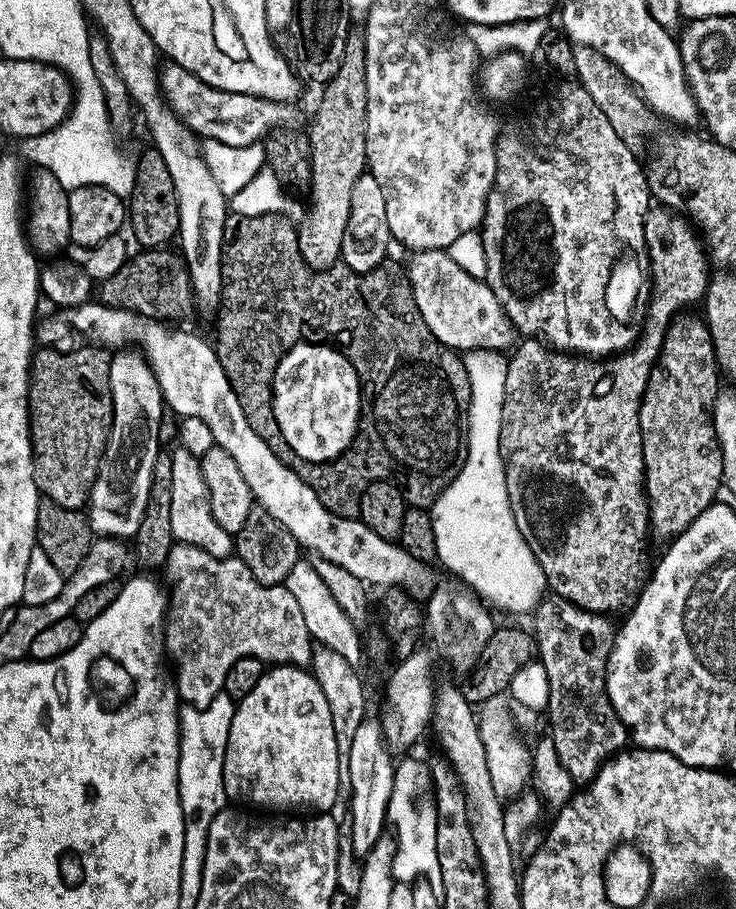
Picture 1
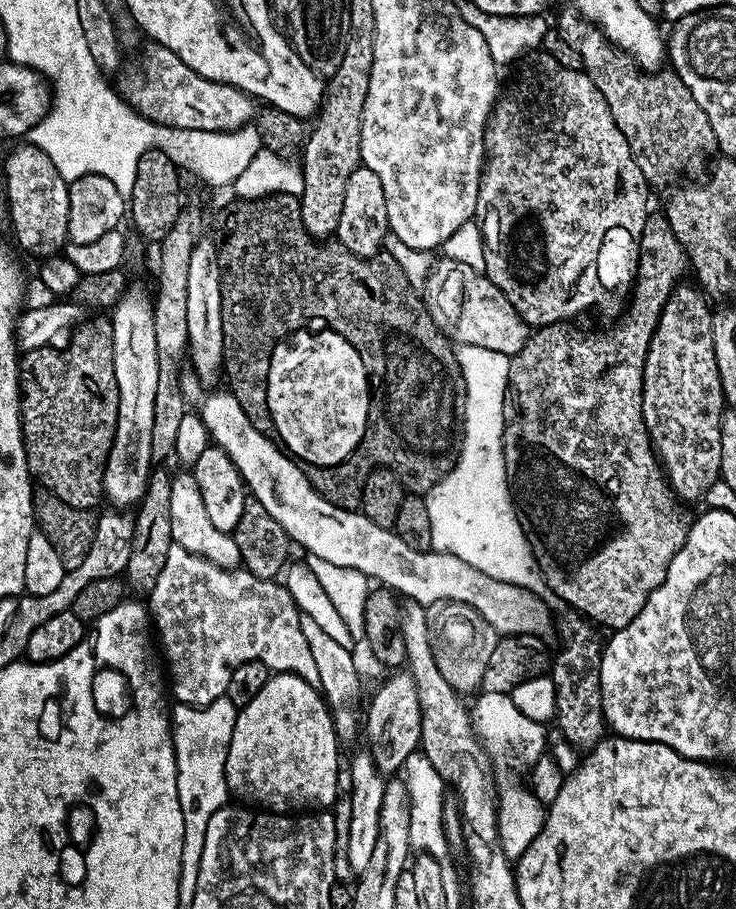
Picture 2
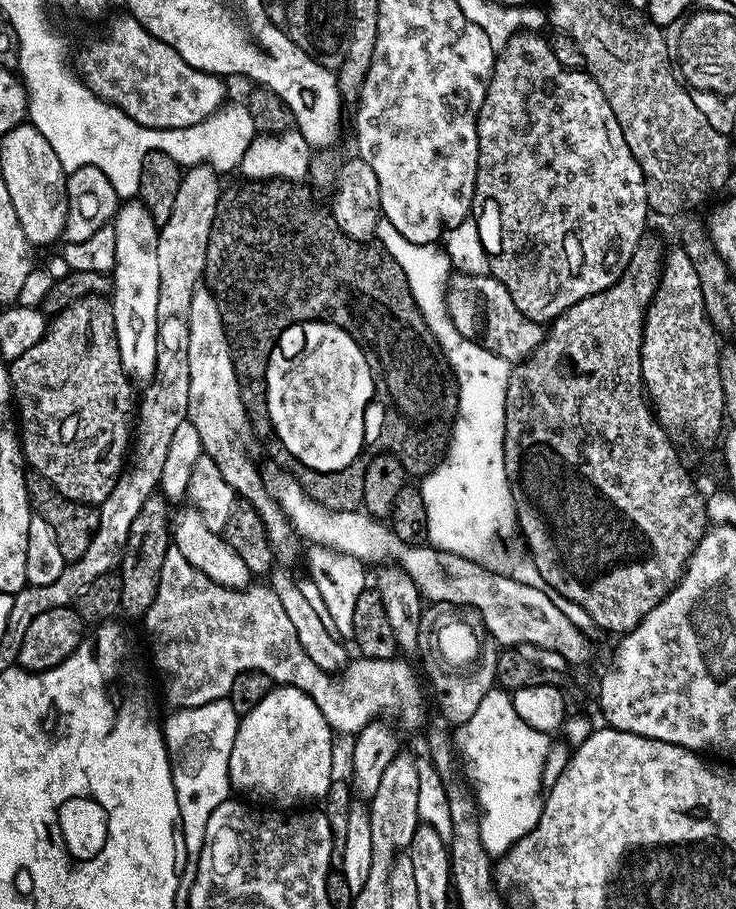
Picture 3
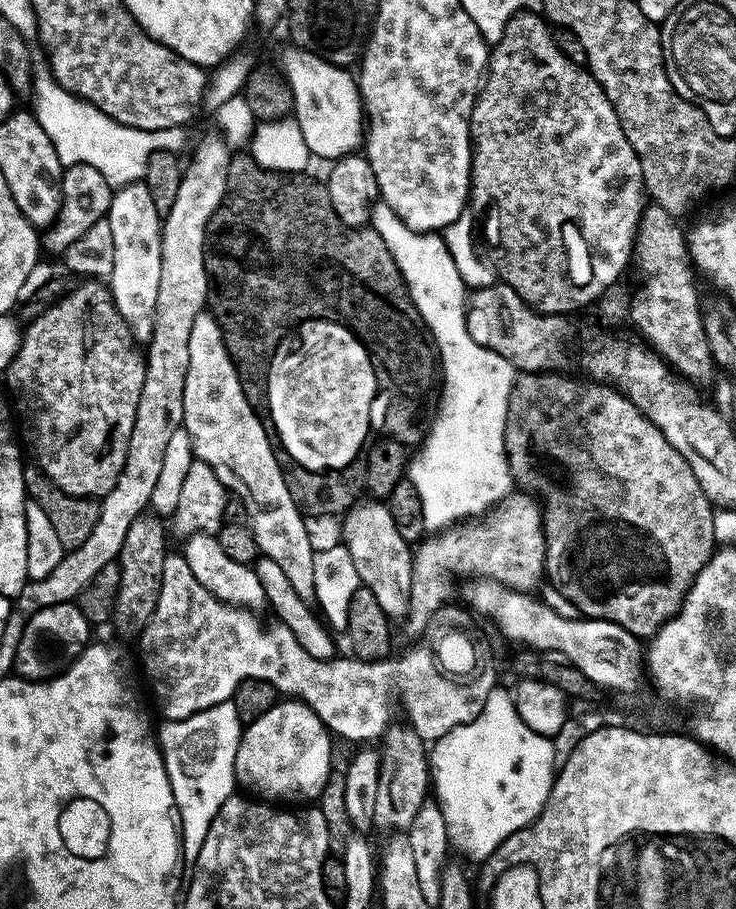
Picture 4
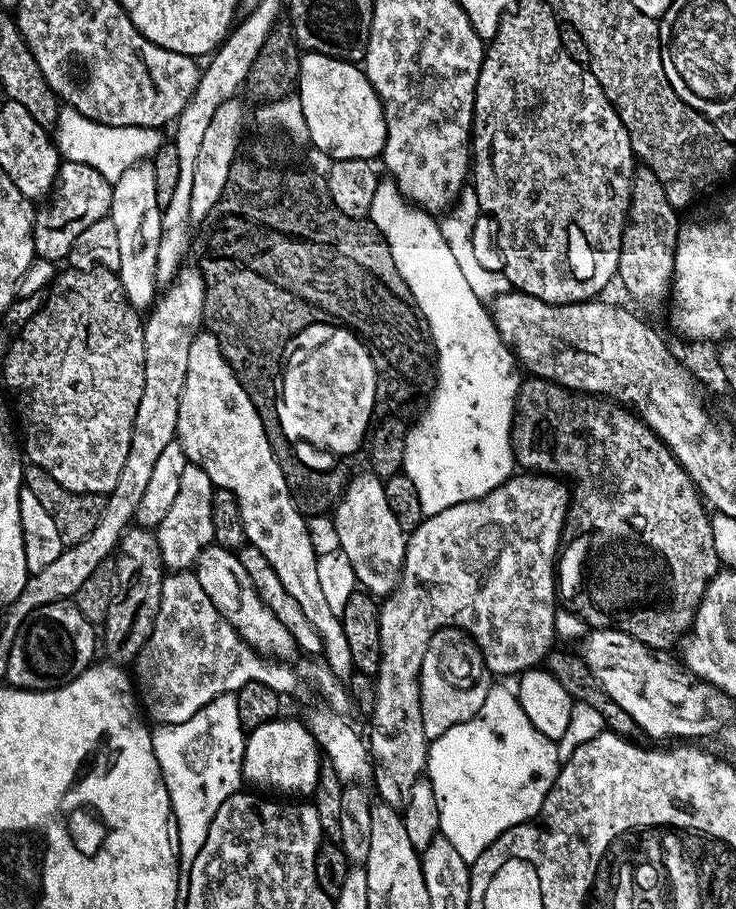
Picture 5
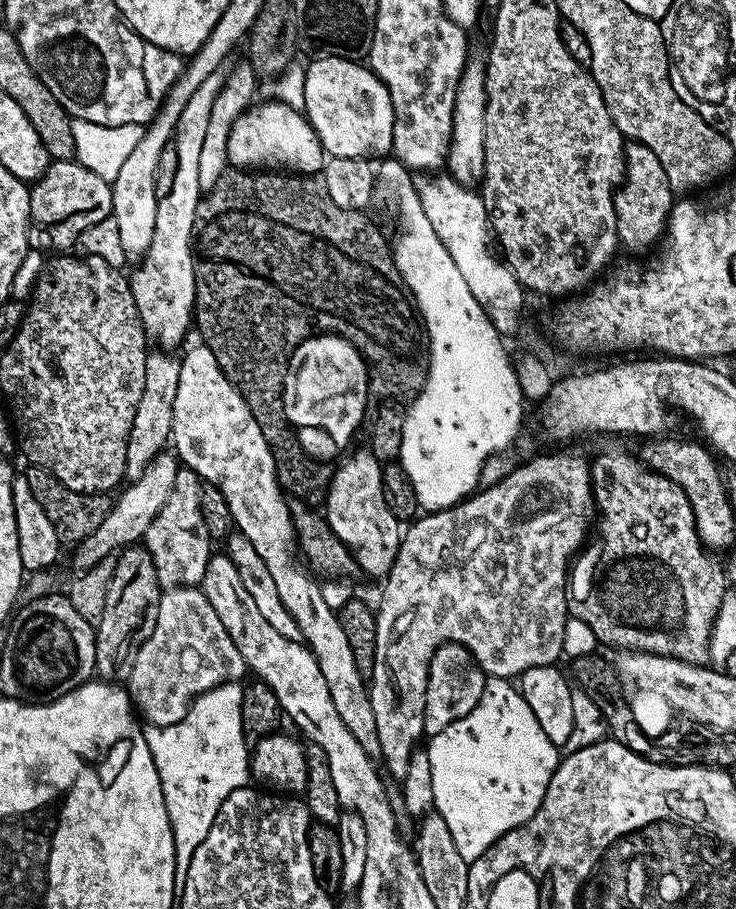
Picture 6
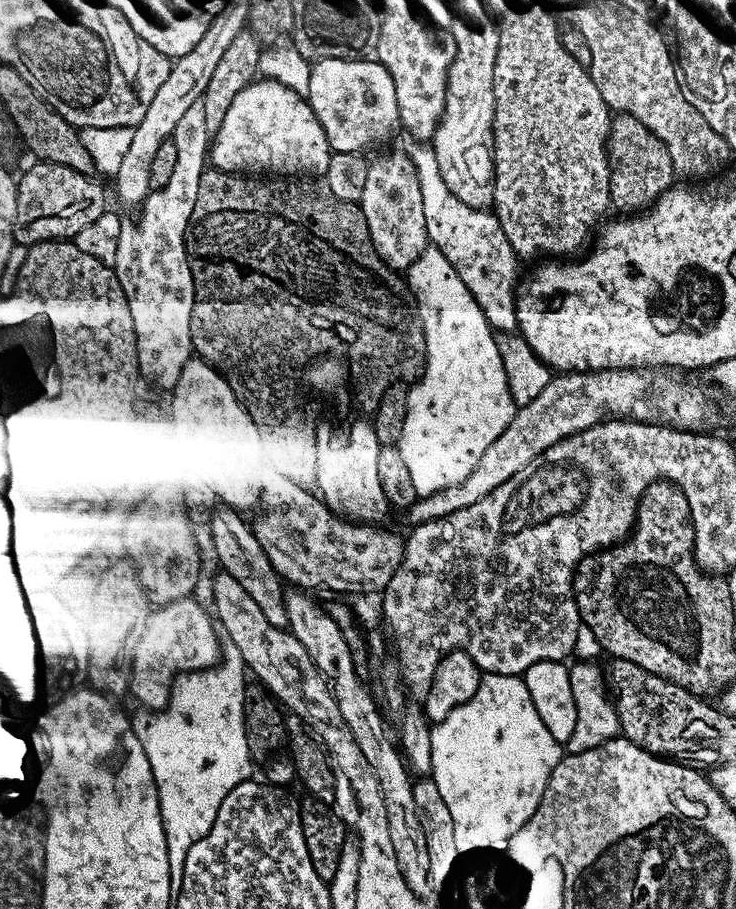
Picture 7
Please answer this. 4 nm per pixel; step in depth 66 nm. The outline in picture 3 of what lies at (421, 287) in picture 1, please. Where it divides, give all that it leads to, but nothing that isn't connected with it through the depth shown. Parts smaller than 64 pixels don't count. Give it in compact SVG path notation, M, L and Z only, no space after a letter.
M453 273L448 282L447 310L454 326L458 326L466 339L476 341L509 362L526 359L546 335L545 325L539 320L526 318L526 314L514 306L510 290L506 290L506 286L490 274L472 276Z

